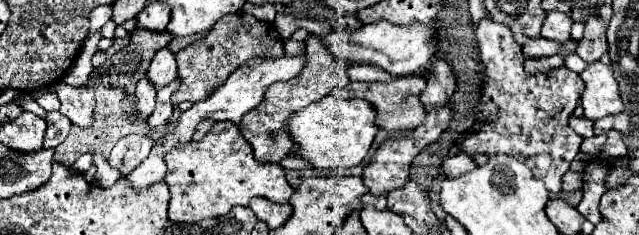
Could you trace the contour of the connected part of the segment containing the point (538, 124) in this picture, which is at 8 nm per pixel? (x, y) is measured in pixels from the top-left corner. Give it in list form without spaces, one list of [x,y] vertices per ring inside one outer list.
[[[492,18],[480,20],[476,26],[476,40],[480,48],[480,60],[486,66],[488,82],[484,86],[476,116],[476,122],[482,122],[482,128],[464,140],[464,152],[470,156],[492,156],[496,152],[516,156],[528,164],[534,178],[546,184],[548,192],[562,192],[562,174],[568,172],[570,162],[580,152],[582,144],[582,136],[568,126],[568,118],[578,106],[578,100],[584,92],[584,82],[566,66],[528,76],[524,72],[520,44],[512,38],[512,32],[506,24],[494,22]]]

